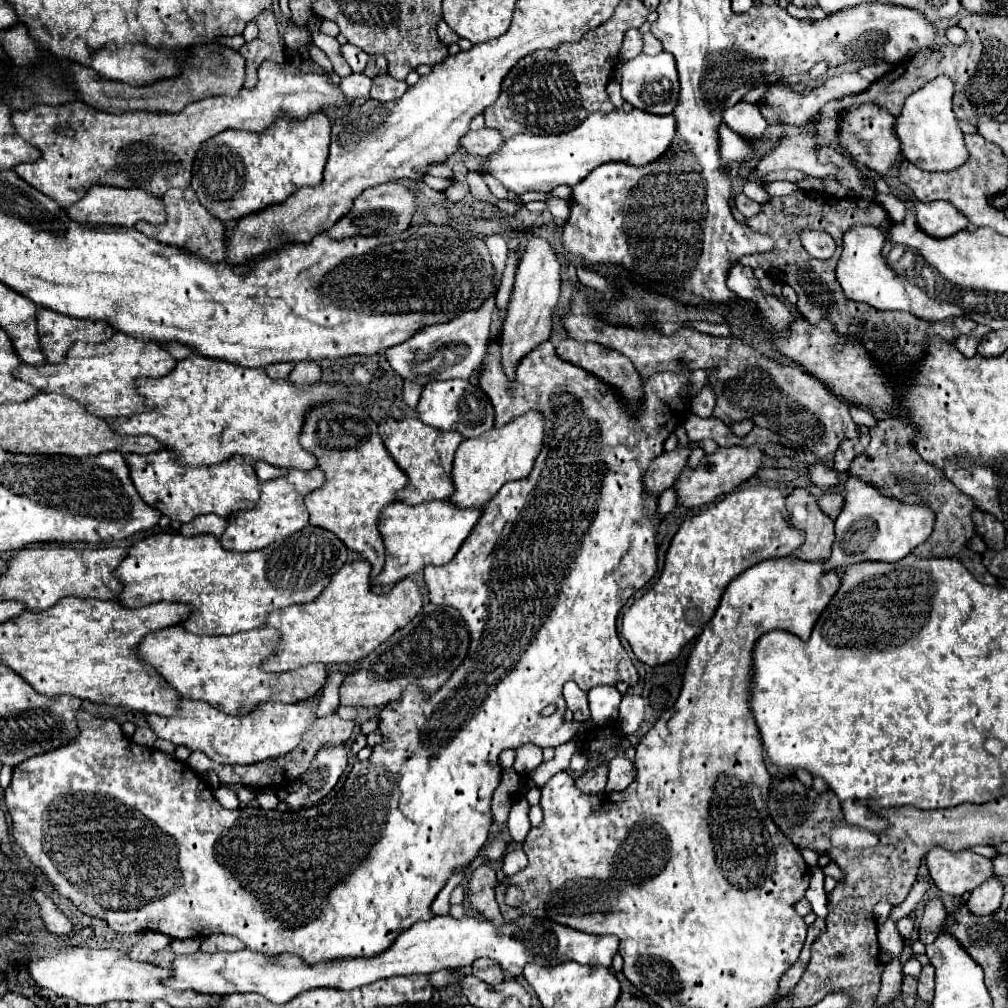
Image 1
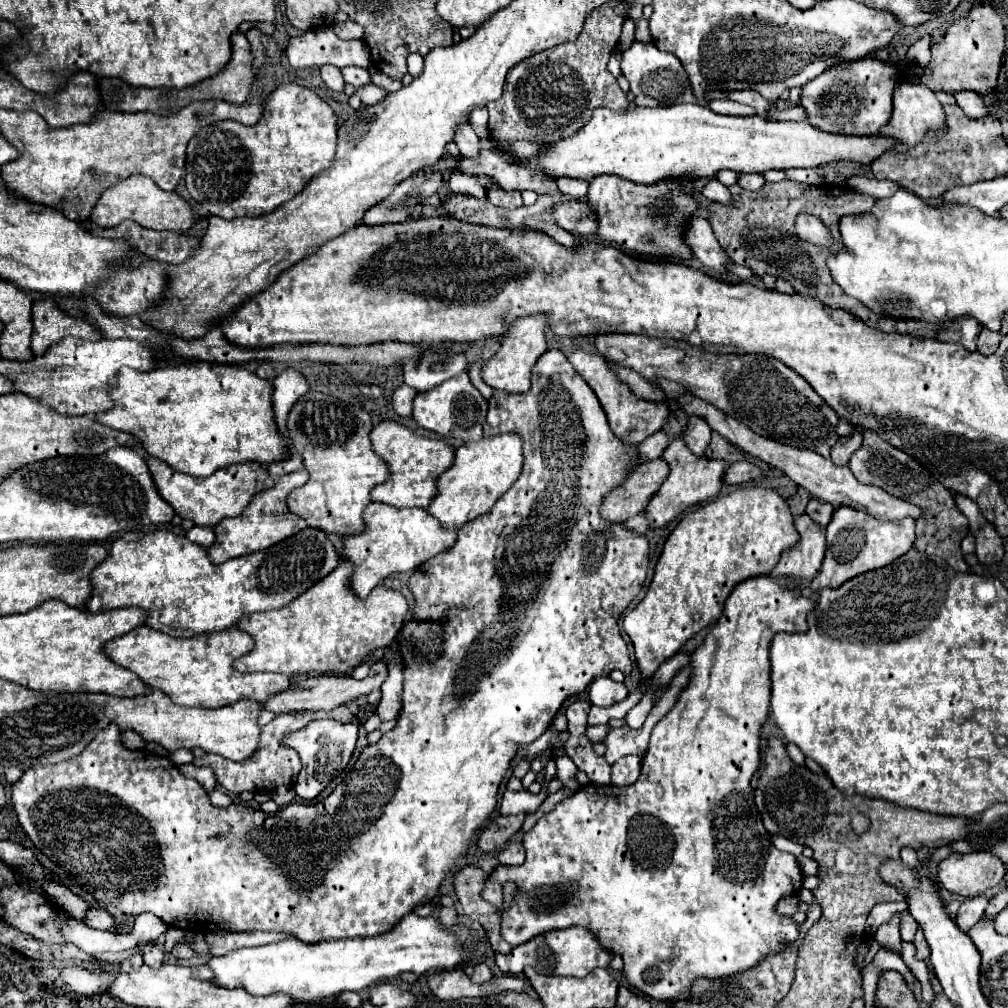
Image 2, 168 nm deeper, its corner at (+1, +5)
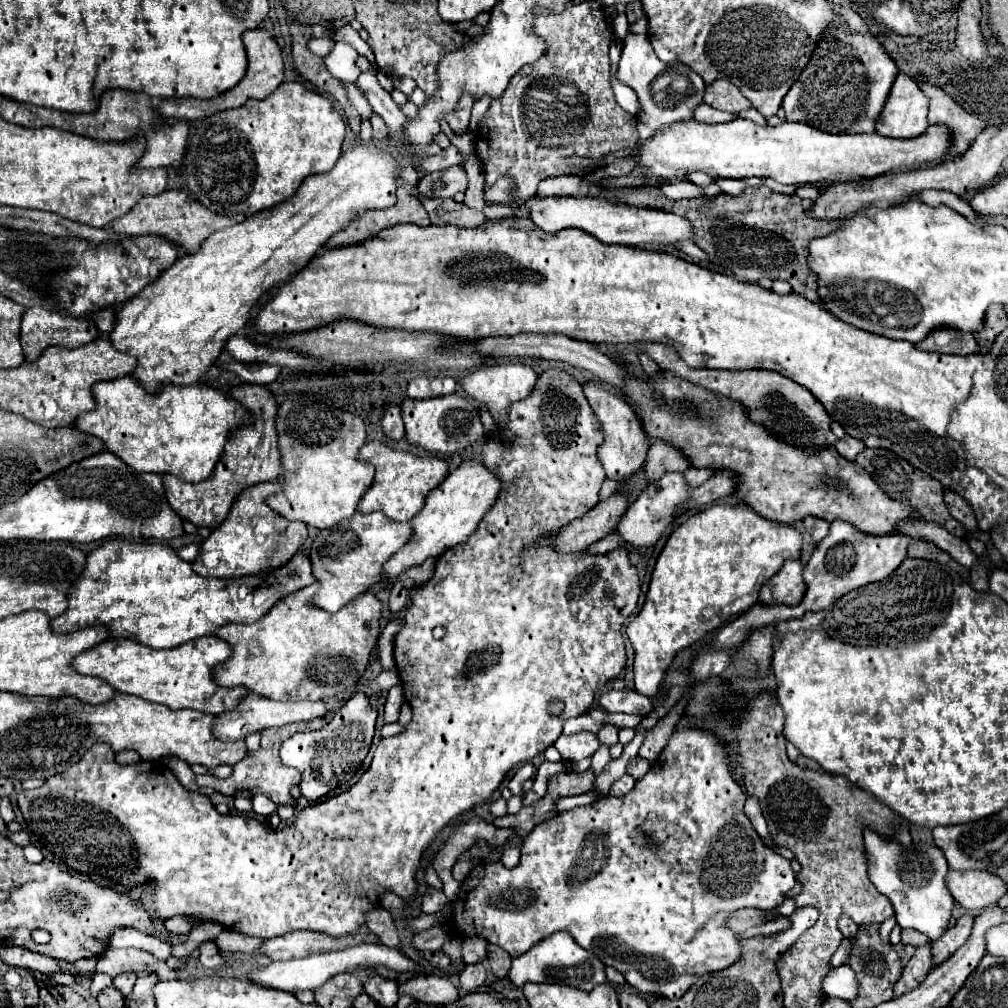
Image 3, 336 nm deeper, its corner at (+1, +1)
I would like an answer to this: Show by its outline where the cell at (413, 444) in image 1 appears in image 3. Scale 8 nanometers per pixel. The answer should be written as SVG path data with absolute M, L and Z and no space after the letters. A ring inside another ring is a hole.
M372 440L360 448L358 454L362 460L368 460L376 468L374 484L368 488L368 492L362 496L358 510L360 512L384 512L388 518L404 522L412 520L420 508L424 506L424 500L432 488L436 488L446 476L448 476L448 462L436 456L416 456L406 450L394 450L382 440Z

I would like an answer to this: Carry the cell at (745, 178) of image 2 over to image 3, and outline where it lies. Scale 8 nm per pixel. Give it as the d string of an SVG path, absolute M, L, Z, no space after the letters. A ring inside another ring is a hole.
M716 180L716 184L722 188L722 192L726 192L730 196L738 196L746 188L744 180Z

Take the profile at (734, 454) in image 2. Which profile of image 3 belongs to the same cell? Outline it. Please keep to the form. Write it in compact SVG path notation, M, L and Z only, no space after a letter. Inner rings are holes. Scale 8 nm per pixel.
M688 468L684 472L684 478L690 482L690 486L700 486L702 482L706 482L714 474L716 474L714 468Z

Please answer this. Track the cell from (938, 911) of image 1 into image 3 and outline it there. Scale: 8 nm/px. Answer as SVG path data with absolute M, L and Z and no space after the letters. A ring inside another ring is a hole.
M930 944L918 946L916 952L914 952L914 956L908 960L906 968L902 970L902 976L896 982L896 986L894 986L894 994L902 996L902 994L914 990L926 978L926 974L932 968L934 968L932 966L932 946Z

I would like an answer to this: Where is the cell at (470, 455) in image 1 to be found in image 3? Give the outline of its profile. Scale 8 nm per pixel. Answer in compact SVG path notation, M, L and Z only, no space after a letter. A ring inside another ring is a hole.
M466 460L456 470L448 474L448 478L436 486L426 496L426 506L414 516L414 534L412 540L396 552L388 564L384 564L384 578L396 578L402 570L422 564L426 558L438 558L446 548L452 548L456 544L462 544L476 532L480 520L484 514L492 508L492 504L498 500L498 492L502 488L502 480L486 468L480 460Z

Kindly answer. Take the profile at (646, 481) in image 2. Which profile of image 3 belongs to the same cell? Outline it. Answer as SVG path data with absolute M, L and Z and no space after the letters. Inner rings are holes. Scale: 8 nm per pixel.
M620 492L612 494L606 500L600 500L582 518L572 520L558 532L558 538L554 540L554 548L558 552L578 552L606 538L618 528L620 518L628 510L628 506L630 506L630 496Z

